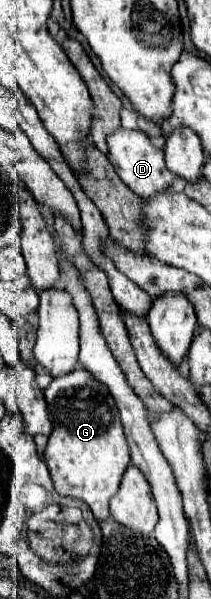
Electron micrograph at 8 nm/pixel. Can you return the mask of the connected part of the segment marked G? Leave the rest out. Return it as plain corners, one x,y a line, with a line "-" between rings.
82,369
54,377
44,395
54,421
50,441
44,449
44,461
54,481
54,491
62,497
86,501
94,519
98,523
106,521
110,517
108,501
118,491
122,473
130,463
128,443
114,397
104,383

